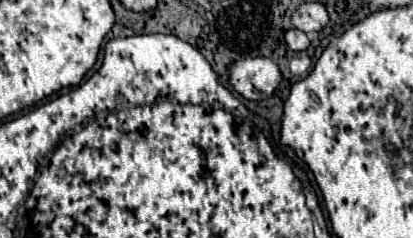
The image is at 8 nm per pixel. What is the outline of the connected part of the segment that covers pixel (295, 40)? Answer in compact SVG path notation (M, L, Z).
M291 29L285 33L285 41L289 45L291 51L305 51L309 47L309 39L303 31L297 31L297 29Z

